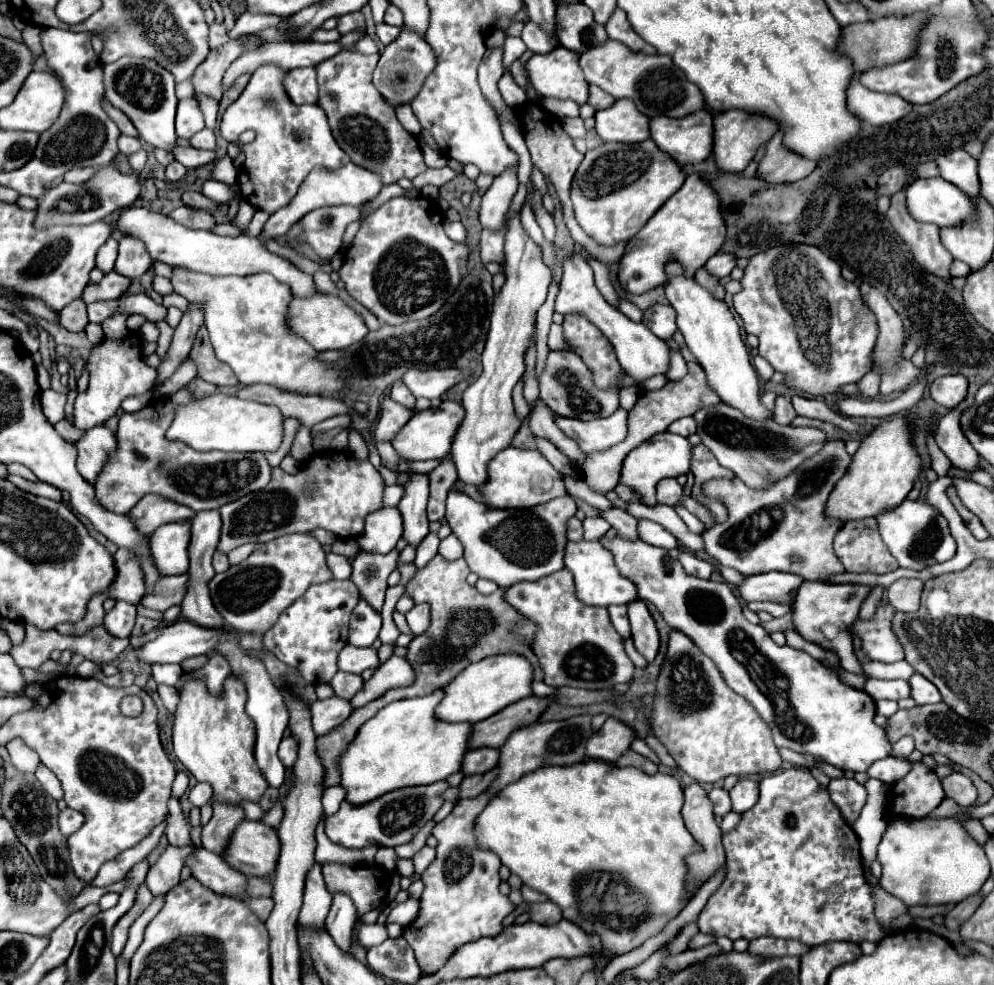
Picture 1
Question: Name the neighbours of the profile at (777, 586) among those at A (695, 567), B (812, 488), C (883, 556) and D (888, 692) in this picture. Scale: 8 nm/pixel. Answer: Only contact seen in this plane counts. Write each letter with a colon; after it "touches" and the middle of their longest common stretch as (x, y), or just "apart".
A: apart
B: touches (777, 571)
C: apart
D: apart

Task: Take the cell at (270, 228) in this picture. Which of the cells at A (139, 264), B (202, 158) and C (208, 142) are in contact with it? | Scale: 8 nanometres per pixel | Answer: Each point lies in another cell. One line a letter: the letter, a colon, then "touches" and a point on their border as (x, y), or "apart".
A: apart
B: apart
C: apart

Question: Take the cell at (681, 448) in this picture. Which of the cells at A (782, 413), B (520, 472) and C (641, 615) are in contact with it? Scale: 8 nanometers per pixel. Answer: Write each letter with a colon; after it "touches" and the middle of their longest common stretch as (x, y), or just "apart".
A: apart
B: apart
C: apart

